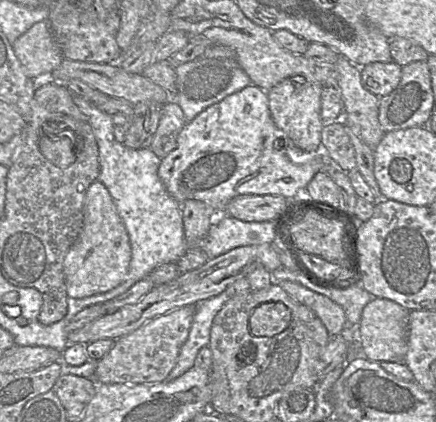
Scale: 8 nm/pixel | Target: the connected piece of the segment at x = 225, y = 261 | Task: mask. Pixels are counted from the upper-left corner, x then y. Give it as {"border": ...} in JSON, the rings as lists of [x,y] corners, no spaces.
{"border":[[[270,243],[240,246],[217,257],[211,258],[202,266],[182,273],[175,280],[154,287],[136,304],[124,306],[114,313],[108,313],[95,319],[81,329],[69,332],[68,342],[69,344],[91,343],[107,338],[117,340],[122,336],[130,334],[157,316],[187,305],[195,305],[200,301],[221,294],[236,280],[247,277],[257,266],[264,266],[269,272],[283,267],[278,254]]]}

